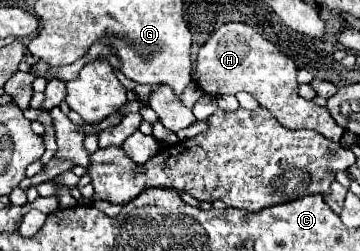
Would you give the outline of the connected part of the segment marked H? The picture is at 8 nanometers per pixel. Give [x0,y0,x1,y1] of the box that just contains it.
[195,22,343,141]

